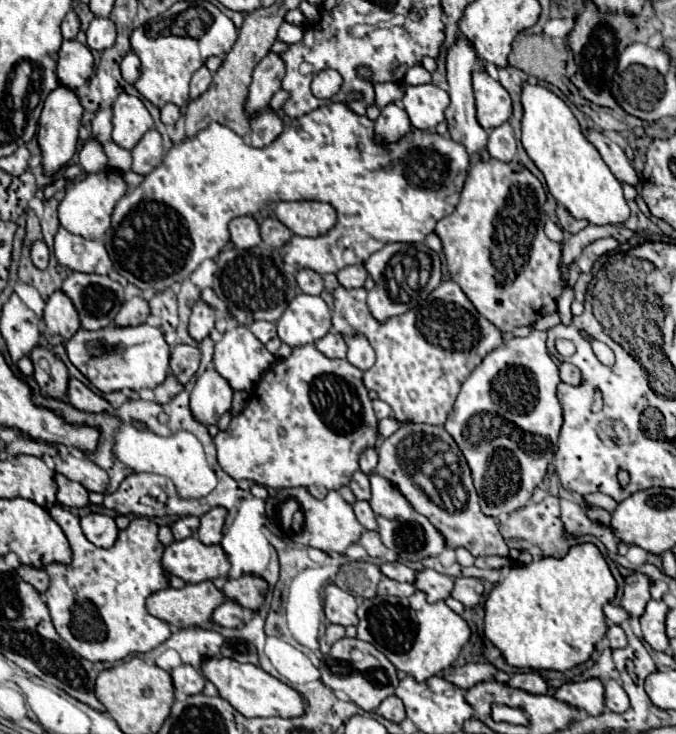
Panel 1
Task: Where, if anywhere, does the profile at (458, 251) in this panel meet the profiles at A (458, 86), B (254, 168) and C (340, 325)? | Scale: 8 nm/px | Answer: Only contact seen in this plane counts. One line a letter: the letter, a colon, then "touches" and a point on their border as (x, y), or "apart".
A: touches (479, 157)
B: touches (458, 197)
C: touches (473, 305)

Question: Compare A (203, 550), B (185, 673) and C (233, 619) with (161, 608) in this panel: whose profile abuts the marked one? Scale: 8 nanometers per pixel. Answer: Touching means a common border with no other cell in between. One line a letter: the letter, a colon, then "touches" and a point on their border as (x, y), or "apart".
A: touches (199, 582)
B: apart
C: touches (215, 608)

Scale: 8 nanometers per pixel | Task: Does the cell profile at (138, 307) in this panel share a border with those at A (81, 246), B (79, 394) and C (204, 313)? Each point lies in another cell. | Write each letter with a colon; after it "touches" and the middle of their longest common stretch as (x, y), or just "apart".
A: apart
B: apart
C: apart

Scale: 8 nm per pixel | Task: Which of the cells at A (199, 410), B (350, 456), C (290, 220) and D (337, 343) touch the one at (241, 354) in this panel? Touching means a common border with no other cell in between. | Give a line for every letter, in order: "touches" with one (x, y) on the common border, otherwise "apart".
A: touches (223, 378)
B: touches (262, 374)
C: apart
D: apart

